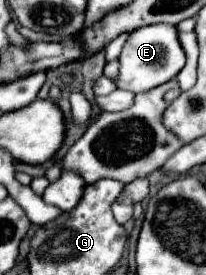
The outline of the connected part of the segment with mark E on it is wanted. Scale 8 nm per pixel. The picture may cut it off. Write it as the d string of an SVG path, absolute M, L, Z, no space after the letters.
M146 25L130 33L122 55L120 55L120 73L116 77L116 87L132 93L150 91L170 79L174 79L186 63L184 49L178 41L178 33L174 25Z

